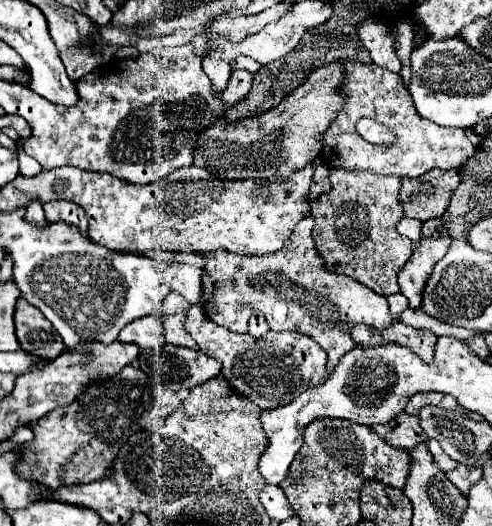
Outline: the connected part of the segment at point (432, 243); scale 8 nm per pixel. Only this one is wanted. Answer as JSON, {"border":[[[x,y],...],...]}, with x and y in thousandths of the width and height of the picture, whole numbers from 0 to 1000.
{"border":[[[882,443],[878,451],[846,466],[833,496],[821,504],[821,511],[813,511],[809,519],[813,557],[829,568],[833,587],[858,584],[858,553],[866,546],[866,534],[874,530],[886,496],[894,496],[907,485],[915,470],[911,462],[915,462],[911,443]]]}

